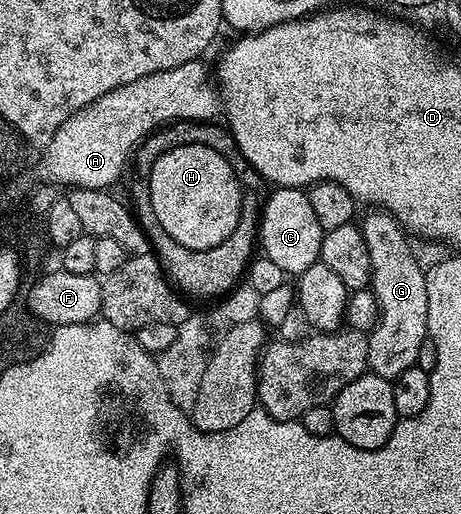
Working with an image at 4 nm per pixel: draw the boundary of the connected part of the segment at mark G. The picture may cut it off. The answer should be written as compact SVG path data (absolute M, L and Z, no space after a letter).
M371 209L361 219L365 249L369 249L371 281L369 289L377 297L379 319L367 335L369 357L367 365L370 374L394 381L405 369L416 366L421 343L429 338L429 296L425 294L427 272L424 264L415 260L407 244L408 232L393 215L382 209Z

